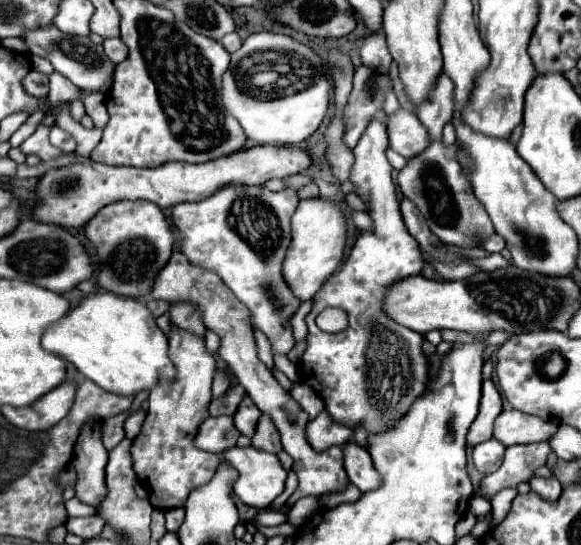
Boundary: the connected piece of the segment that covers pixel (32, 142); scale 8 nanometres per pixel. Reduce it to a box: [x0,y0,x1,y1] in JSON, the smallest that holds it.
[20,123,64,161]

